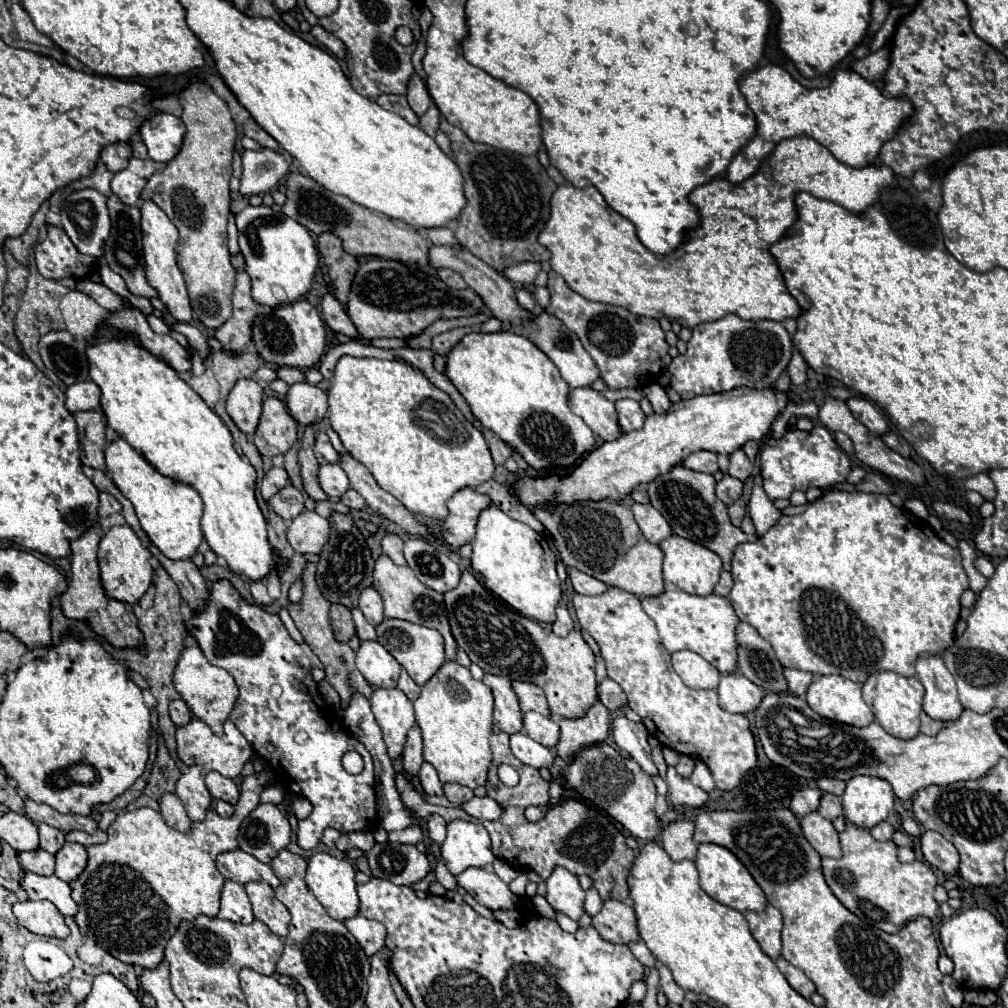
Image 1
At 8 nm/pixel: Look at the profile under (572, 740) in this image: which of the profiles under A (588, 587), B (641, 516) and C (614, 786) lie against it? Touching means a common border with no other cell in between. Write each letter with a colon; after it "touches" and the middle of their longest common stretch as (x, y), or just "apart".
A: apart
B: apart
C: touches (592, 745)

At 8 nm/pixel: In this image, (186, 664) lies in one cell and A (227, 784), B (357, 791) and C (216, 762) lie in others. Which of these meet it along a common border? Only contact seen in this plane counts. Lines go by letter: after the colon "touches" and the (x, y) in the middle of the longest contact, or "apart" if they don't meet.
A: apart
B: touches (226, 671)
C: touches (210, 727)

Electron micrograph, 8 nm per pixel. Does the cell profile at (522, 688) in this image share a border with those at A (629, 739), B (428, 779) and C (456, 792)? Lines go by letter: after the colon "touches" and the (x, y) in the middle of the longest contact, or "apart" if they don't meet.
A: apart
B: apart
C: apart

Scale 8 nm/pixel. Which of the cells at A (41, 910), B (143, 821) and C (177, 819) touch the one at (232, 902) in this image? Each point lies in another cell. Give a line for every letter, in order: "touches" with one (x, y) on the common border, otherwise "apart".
A: apart
B: touches (219, 898)
C: apart

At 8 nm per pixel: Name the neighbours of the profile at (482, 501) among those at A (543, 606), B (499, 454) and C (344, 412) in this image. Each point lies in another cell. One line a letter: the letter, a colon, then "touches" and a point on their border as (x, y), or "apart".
A: touches (477, 521)
B: apart
C: touches (452, 496)

